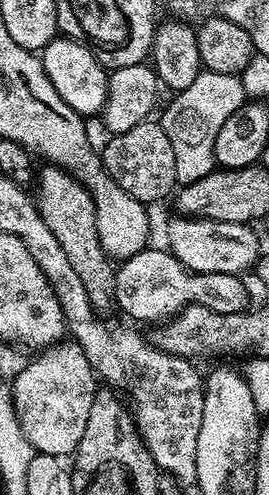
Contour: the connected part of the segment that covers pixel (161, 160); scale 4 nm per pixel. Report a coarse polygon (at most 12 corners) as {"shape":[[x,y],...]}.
{"shape":[[158,121],[111,136],[102,166],[145,205],[178,183]]}

